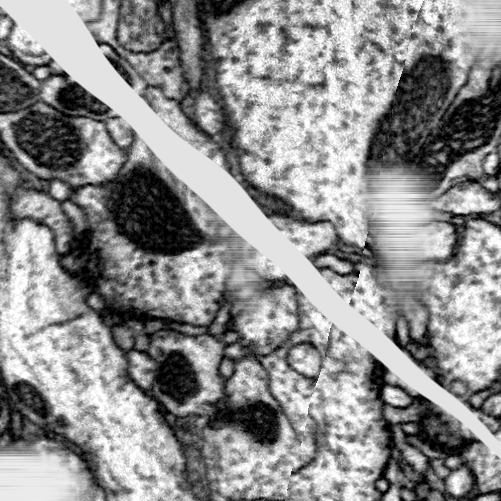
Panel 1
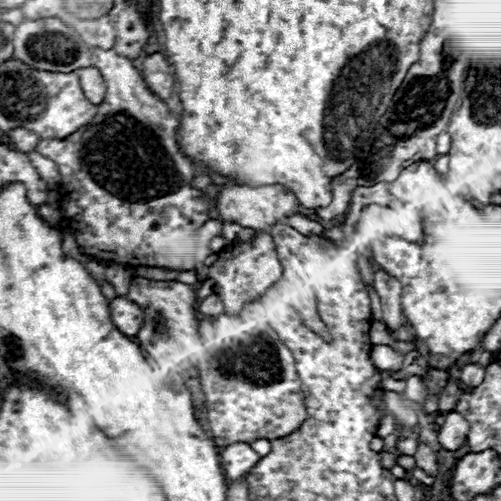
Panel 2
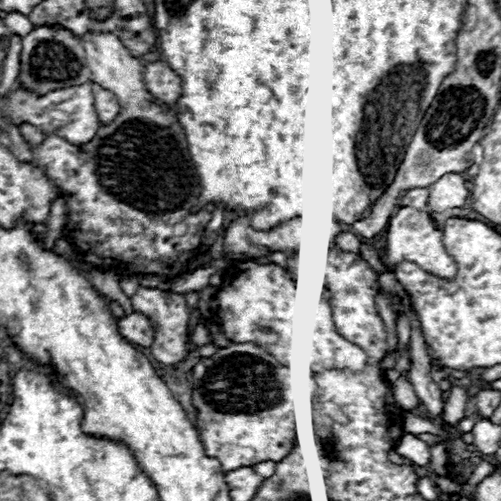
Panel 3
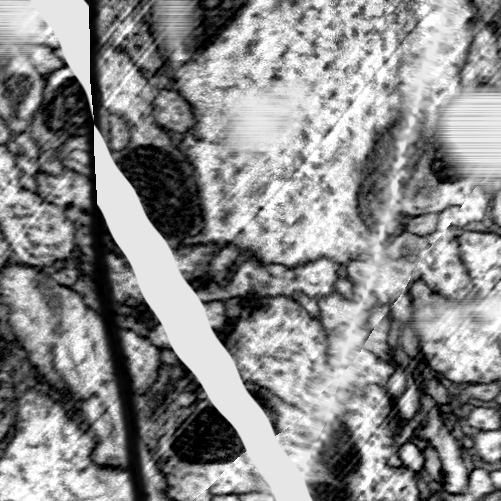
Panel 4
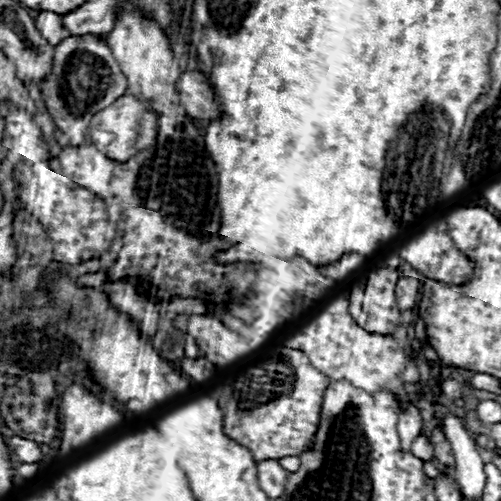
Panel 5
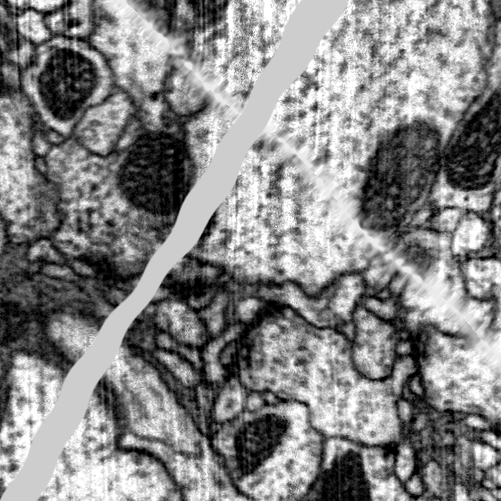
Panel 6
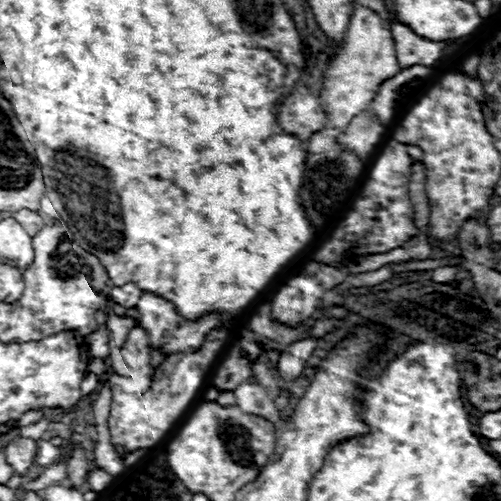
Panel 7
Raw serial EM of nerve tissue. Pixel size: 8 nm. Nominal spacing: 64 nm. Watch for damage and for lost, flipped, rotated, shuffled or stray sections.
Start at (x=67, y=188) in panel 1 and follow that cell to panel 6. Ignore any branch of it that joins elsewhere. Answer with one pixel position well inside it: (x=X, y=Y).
(x=68, y=75)

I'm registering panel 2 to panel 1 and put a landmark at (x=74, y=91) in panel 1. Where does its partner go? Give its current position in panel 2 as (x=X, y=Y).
(x=47, y=39)

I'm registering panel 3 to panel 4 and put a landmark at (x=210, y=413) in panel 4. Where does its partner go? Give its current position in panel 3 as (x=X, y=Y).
(x=233, y=366)

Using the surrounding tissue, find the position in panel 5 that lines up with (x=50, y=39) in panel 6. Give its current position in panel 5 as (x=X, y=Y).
(x=65, y=38)

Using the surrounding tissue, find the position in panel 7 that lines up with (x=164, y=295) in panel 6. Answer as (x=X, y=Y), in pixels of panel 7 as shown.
(x=304, y=279)

